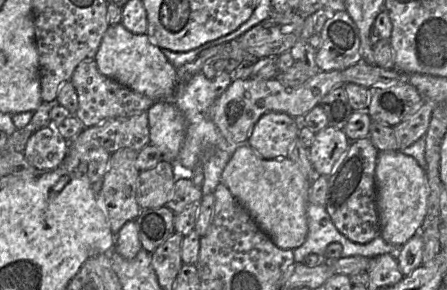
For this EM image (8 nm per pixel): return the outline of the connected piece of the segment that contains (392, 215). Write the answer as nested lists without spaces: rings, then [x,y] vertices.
[[[401,151],[379,152],[375,168],[380,235],[393,245],[403,246],[421,227],[426,213],[429,185],[425,170]]]

